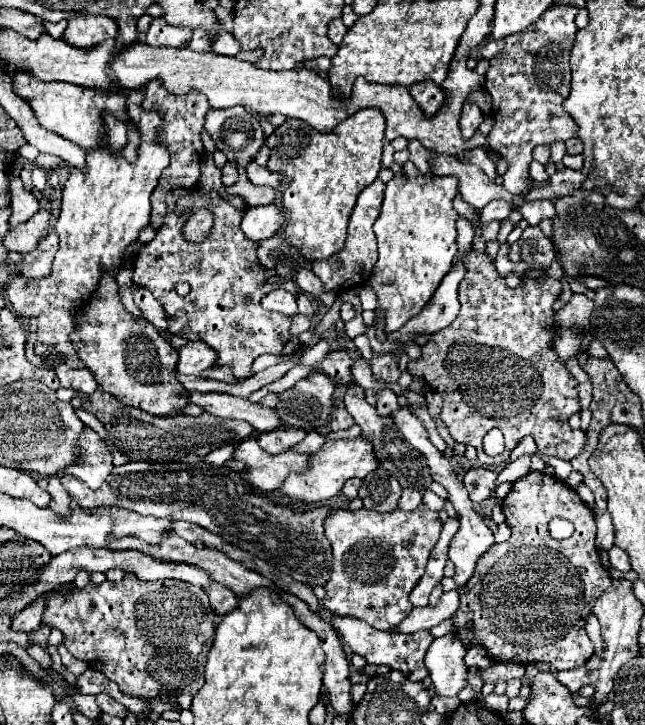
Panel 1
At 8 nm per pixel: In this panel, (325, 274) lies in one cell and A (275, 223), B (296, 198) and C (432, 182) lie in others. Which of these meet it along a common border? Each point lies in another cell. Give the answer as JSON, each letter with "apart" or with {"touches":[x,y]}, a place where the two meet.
{"A":"apart","B":{"touches":[348,223]},"C":{"touches":[375,235]}}

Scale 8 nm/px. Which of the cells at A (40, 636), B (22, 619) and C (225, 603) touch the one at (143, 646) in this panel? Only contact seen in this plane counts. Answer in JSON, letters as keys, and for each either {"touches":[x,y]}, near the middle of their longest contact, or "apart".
{"A":{"touches":[47,625]},"B":{"touches":[45,608]},"C":{"touches":[208,603]}}

